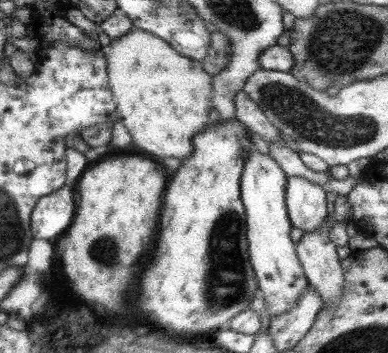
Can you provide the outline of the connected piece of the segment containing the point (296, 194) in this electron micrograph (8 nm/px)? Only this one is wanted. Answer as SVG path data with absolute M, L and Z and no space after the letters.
M286 176L284 203L292 228L316 231L327 214L325 191L303 177Z

